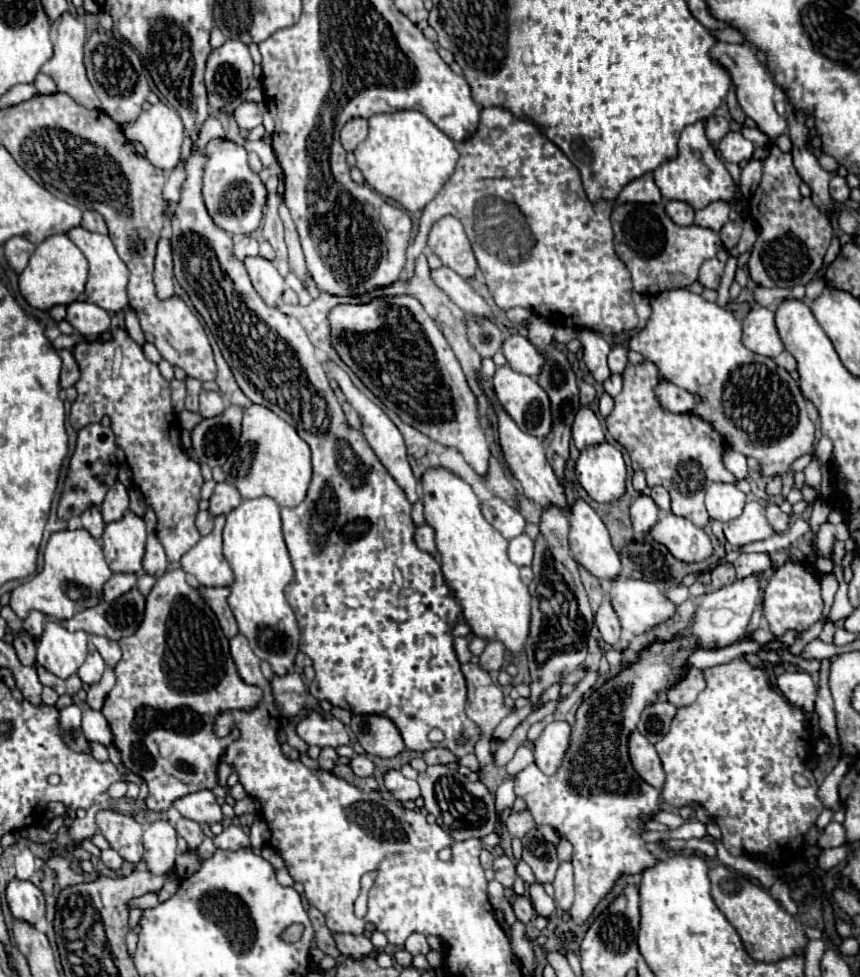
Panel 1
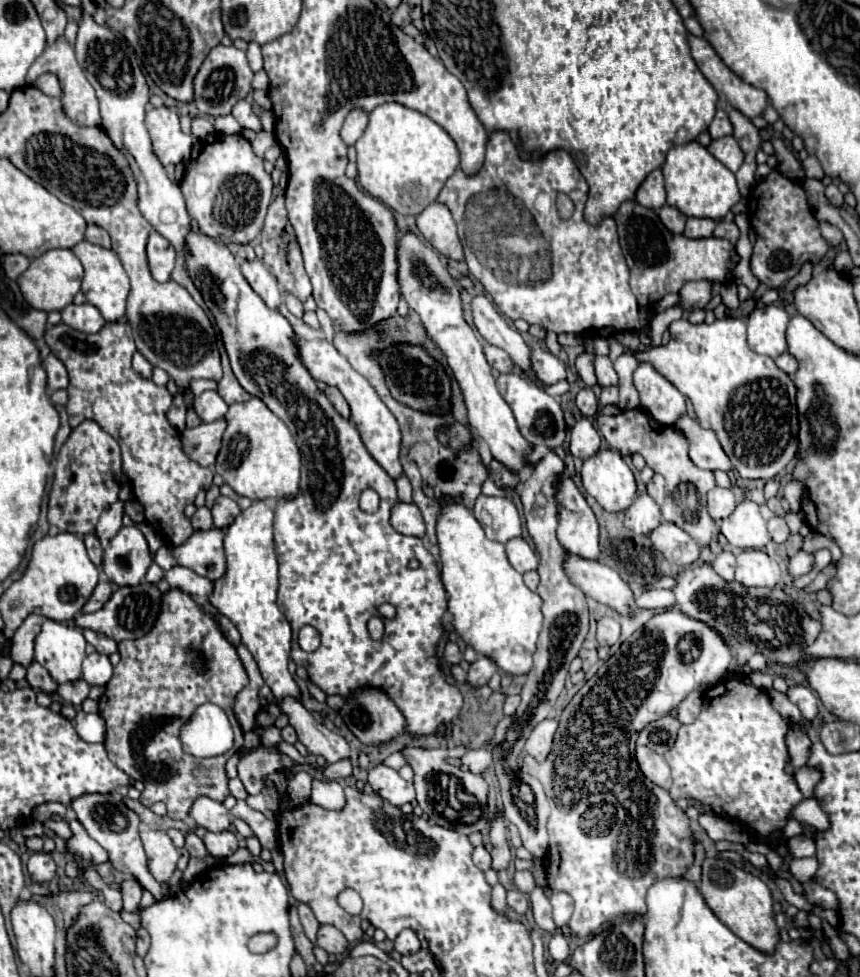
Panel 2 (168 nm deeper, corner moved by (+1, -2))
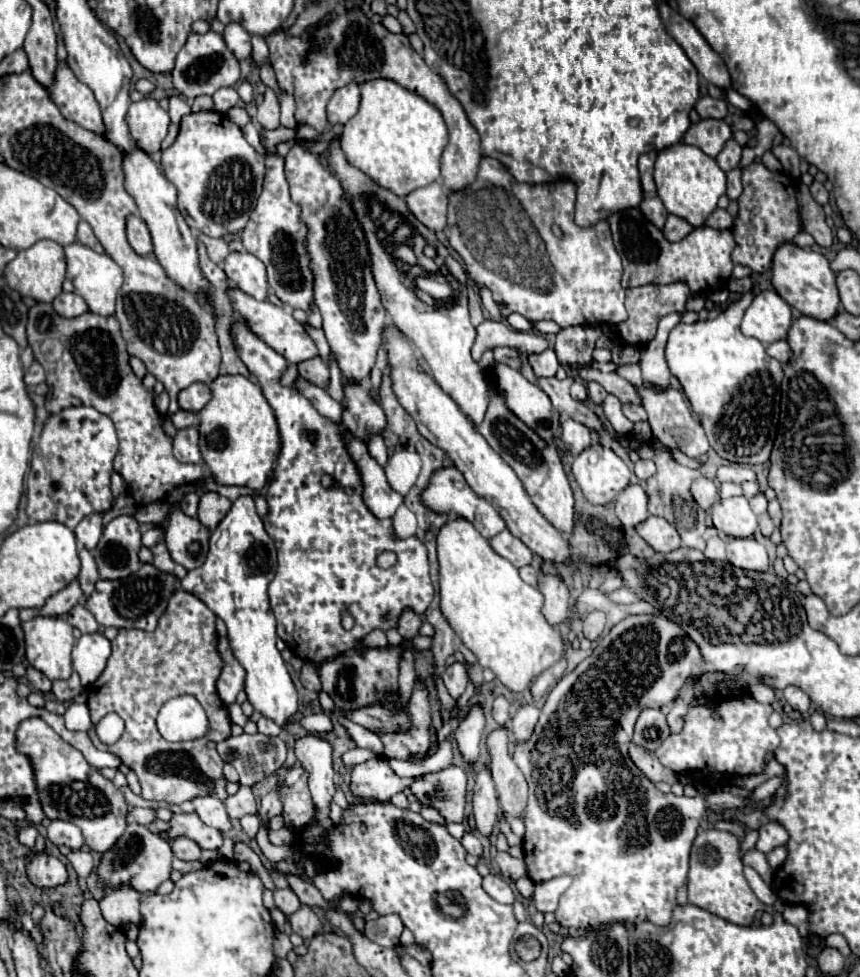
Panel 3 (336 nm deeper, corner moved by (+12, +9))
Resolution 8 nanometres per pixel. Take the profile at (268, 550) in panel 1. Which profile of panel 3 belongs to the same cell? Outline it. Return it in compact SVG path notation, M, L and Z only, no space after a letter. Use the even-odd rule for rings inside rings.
M239 497L233 501L229 513L211 531L211 547L201 569L193 569L181 579L185 591L199 597L217 617L227 625L227 635L233 645L237 661L247 671L245 691L247 699L265 717L285 723L297 711L297 691L275 647L275 617L271 615L267 585L273 581L277 569L277 551L273 539L263 529L263 521L255 511L253 497Z

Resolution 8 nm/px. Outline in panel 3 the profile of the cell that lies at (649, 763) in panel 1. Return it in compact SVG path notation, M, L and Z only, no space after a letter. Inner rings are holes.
M631 743L631 745L629 745L629 755L631 755L633 763L635 763L635 765L637 765L653 783L657 783L657 781L667 781L669 785L677 783L679 777L677 777L671 769L663 767L663 765L657 761L655 753L647 751L645 747Z

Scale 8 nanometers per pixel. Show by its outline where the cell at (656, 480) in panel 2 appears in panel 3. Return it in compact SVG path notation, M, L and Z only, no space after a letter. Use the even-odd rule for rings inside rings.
M639 459L639 461L635 463L635 475L637 475L641 481L653 477L653 473L655 473L655 463L653 463L653 461Z

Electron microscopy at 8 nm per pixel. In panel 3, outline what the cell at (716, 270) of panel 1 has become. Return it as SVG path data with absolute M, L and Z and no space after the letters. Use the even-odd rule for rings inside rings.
M681 281L677 283L669 283L669 285L645 285L645 287L633 287L625 291L625 307L629 313L629 319L617 325L617 333L619 337L627 343L627 345L635 345L635 347L643 347L647 345L657 331L657 323L663 315L673 313L673 311L685 311L685 301L689 297L689 287Z

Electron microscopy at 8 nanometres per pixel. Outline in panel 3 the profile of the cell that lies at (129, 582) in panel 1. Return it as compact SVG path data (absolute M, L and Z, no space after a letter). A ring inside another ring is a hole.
M71 581L65 589L61 589L61 593L55 593L53 597L49 597L49 601L43 605L41 615L49 615L49 617L59 617L59 615L67 615L83 597L83 591L79 587L79 581Z

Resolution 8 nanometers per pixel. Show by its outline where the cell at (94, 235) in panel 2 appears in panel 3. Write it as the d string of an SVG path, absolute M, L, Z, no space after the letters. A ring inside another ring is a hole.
M79 221L79 227L77 227L77 241L83 243L83 245L87 245L87 247L91 247L91 249L97 251L97 253L103 251L101 243L97 241L97 237L95 237L95 233L93 233L93 229L91 229L91 225L89 225L87 221Z

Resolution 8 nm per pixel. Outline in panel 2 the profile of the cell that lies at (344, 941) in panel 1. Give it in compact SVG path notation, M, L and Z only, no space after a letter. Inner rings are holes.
M320 926L316 936L316 946L324 948L328 954L344 954L348 950L348 940L334 926Z

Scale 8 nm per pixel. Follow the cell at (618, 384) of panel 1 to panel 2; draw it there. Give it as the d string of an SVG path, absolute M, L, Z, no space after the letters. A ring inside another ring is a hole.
M616 386L602 388L600 404L602 404L602 406L606 406L606 404L618 404L618 388L616 388Z

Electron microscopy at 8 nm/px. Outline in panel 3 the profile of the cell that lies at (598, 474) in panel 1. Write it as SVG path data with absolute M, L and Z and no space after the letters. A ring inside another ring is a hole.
M591 445L573 461L573 475L593 505L607 505L629 485L631 471L613 449Z

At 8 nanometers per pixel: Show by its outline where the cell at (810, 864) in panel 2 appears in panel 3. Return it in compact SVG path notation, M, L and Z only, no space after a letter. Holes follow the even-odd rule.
M777 847L777 849L773 849L773 853L767 853L767 861L773 869L779 869L785 863L785 859L787 859L787 849L785 847Z

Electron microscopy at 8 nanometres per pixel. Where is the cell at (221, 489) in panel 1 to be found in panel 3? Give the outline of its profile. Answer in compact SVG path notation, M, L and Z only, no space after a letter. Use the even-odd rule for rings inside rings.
M205 491L199 501L199 521L213 531L219 525L221 517L225 517L225 513L229 511L229 505L231 501L227 497L221 497L213 491Z

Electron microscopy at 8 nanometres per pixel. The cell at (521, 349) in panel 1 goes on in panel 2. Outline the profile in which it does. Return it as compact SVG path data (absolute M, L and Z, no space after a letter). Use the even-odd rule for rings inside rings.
M540 346L532 348L532 368L546 384L556 384L566 378L566 366L562 364L562 360Z

